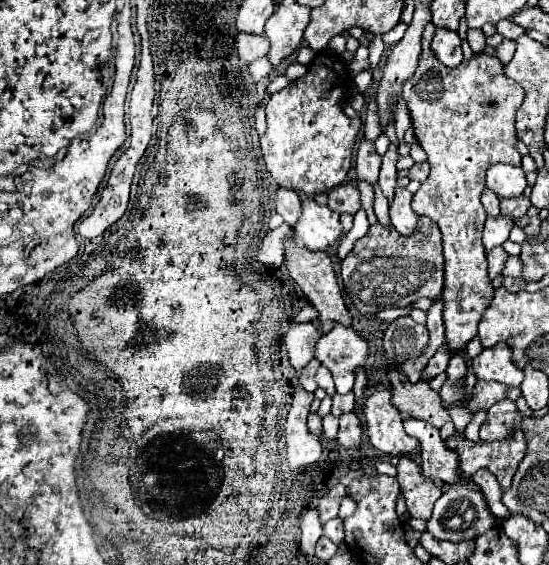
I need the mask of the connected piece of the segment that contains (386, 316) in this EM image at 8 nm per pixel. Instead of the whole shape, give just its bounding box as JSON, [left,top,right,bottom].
[374,306,412,322]

